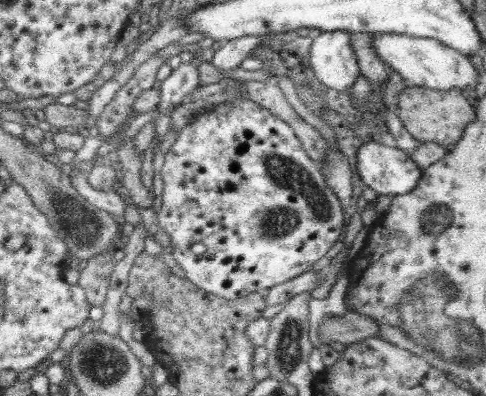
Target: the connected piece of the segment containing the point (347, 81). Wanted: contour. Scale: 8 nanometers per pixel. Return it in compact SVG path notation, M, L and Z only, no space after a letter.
M343 30L321 31L319 35L314 36L309 53L310 70L319 78L322 87L345 91L353 86L361 74L358 59L351 47L351 33Z

